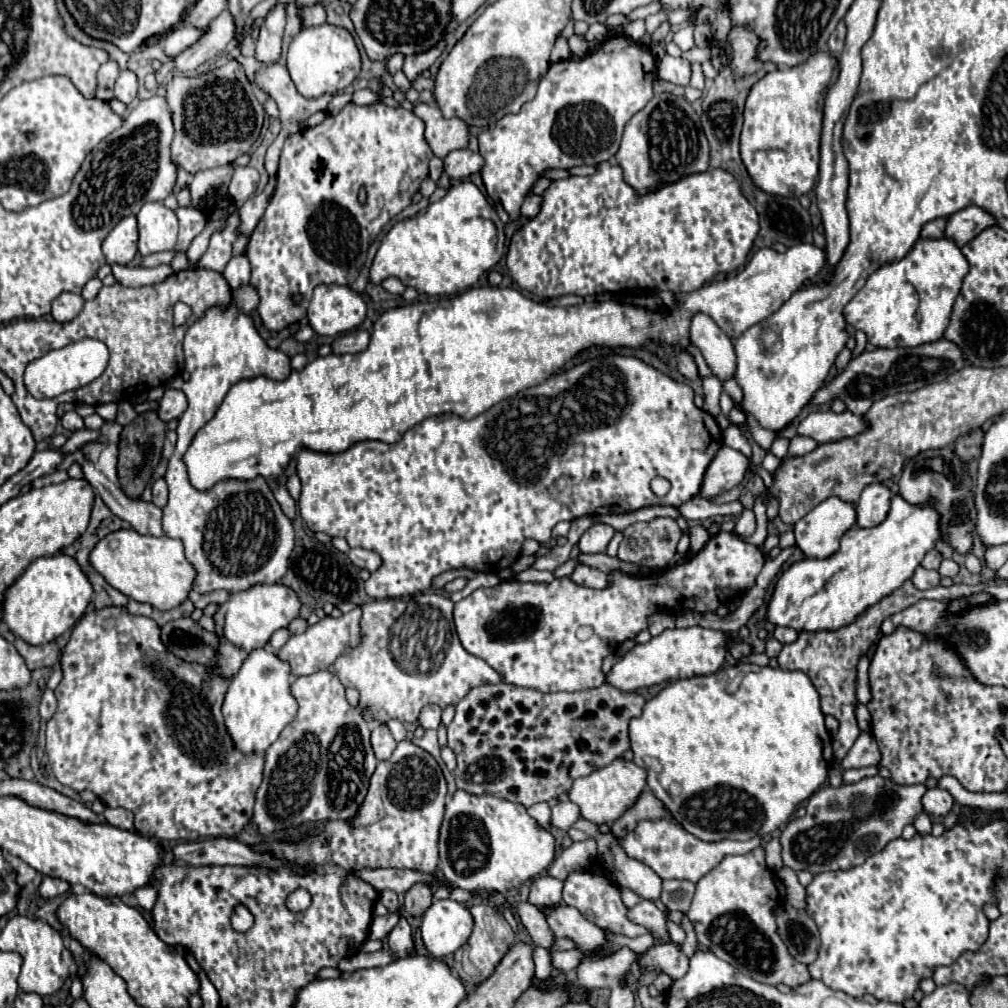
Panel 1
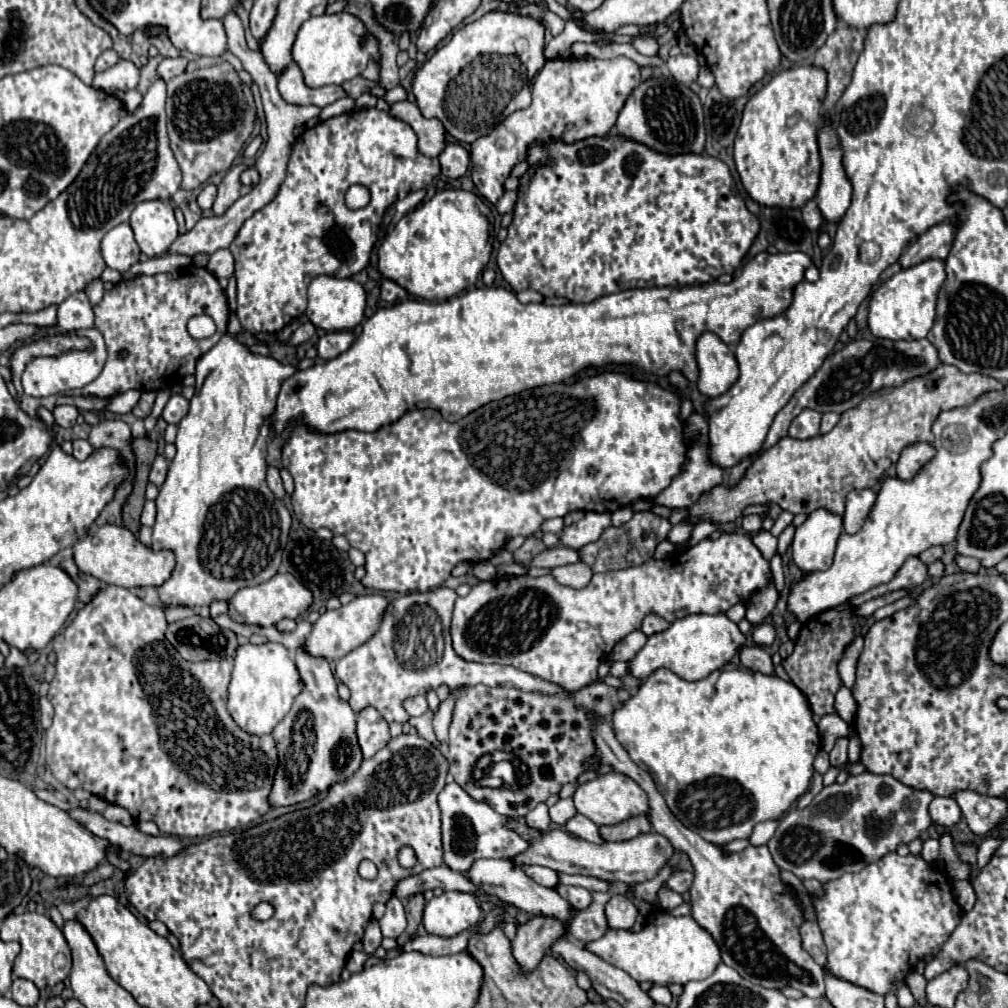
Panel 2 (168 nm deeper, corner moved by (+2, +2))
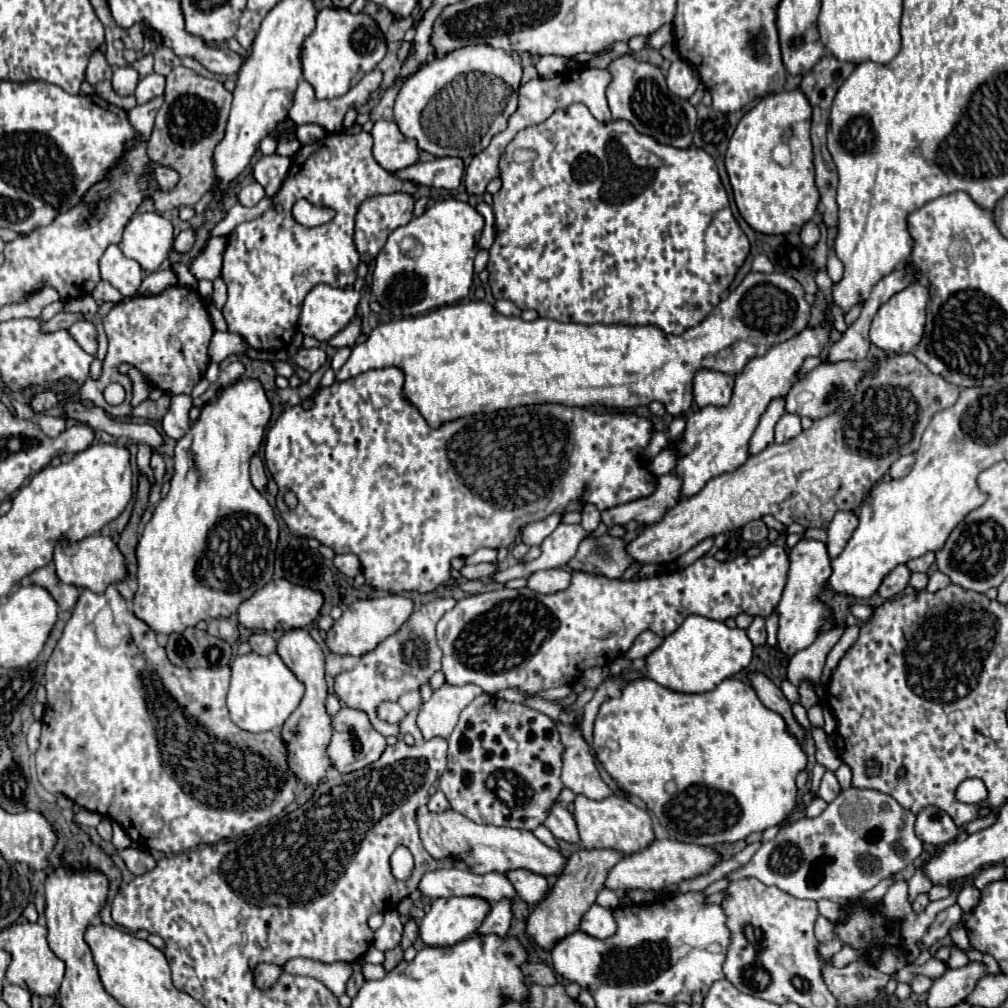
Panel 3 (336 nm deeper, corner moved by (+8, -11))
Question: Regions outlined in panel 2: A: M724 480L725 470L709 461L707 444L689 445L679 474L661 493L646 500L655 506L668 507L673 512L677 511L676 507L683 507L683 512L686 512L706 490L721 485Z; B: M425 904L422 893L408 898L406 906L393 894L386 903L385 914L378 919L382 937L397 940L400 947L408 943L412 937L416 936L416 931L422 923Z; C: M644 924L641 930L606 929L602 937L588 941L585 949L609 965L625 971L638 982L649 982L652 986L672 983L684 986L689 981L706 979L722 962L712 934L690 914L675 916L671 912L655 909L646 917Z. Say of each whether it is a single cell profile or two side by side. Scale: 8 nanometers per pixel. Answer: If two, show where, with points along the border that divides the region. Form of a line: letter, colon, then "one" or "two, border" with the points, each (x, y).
A: one
B: two, border (404, 906), (406, 927), (396, 937), (397, 939)
C: one

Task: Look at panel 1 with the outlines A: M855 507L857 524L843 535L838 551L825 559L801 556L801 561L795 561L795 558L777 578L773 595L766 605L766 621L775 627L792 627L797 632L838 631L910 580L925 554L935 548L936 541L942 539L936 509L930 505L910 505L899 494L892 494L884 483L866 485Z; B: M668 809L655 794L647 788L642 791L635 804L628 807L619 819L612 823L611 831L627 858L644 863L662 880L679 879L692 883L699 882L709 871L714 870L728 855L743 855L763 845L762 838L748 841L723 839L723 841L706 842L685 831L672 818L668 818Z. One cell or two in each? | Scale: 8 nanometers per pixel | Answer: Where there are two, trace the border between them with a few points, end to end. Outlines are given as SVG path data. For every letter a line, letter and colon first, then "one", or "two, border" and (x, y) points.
A: two, border (894, 495), (890, 501), (886, 517), (881, 522), (869, 527), (855, 524)
B: two, border (667, 817), (641, 819), (633, 828), (618, 839)

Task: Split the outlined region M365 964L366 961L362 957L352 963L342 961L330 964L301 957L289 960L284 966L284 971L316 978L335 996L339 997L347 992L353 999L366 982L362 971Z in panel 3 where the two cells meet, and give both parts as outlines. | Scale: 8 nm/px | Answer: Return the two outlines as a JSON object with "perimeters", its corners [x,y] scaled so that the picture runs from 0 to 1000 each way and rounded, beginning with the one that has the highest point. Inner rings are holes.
{"perimeters":[[[[293,950],[287,952],[282,958],[282,963],[292,967],[303,967],[317,972],[322,976],[329,986],[336,989],[343,985],[343,974],[348,968],[349,955],[346,954],[329,954],[321,956],[306,950]]],[[[359,949],[356,952],[349,954],[350,964],[348,965],[346,972],[343,974],[343,983],[345,985],[345,988],[348,989],[348,991],[352,989],[354,984],[357,982],[358,978],[360,978],[360,975],[363,974],[359,963],[360,958],[362,956],[363,956],[363,953]]]]}

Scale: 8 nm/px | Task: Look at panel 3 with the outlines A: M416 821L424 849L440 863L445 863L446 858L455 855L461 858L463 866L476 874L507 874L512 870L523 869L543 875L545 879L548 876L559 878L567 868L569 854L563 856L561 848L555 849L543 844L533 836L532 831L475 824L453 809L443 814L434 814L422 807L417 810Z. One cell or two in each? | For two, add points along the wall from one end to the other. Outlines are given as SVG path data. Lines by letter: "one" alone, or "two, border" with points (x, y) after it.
A: one

